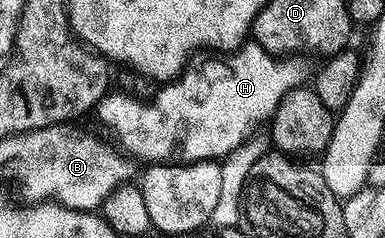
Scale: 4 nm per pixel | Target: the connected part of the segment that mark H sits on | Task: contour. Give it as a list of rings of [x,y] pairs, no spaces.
[[[248,40],[230,52],[196,52],[176,77],[158,87],[159,91],[148,102],[131,94],[109,92],[99,102],[97,115],[104,128],[111,130],[116,138],[118,149],[132,159],[144,158],[147,164],[163,164],[176,150],[183,162],[222,160],[270,123],[277,104],[281,104],[290,90],[308,81],[309,70],[307,74],[307,66],[299,58],[302,57],[276,56],[254,40]]]

